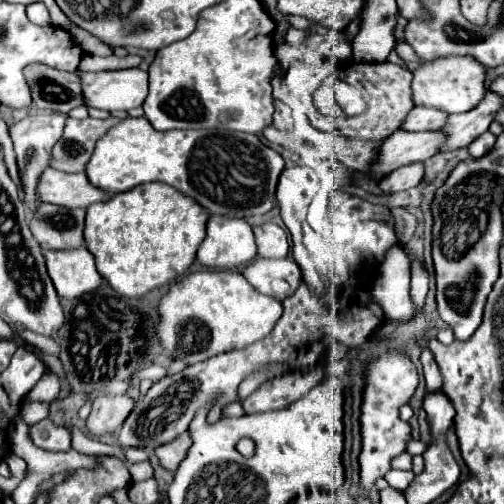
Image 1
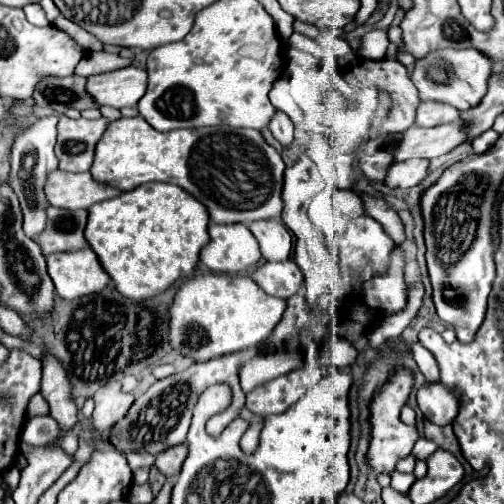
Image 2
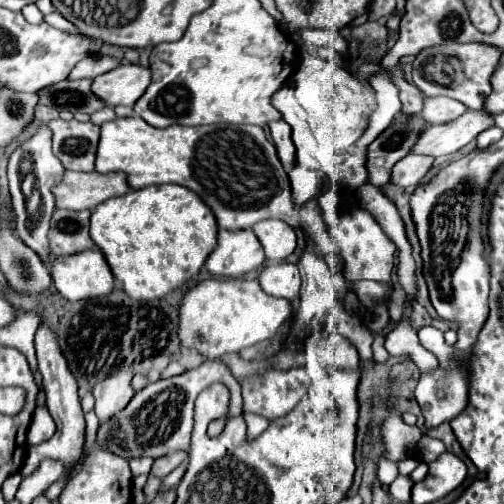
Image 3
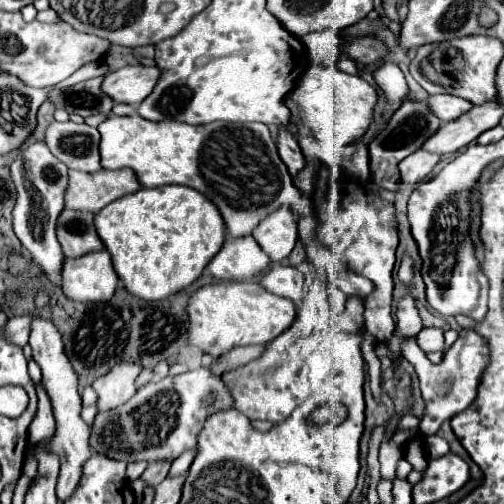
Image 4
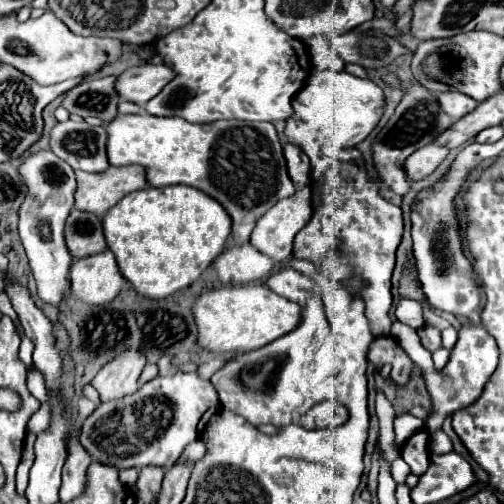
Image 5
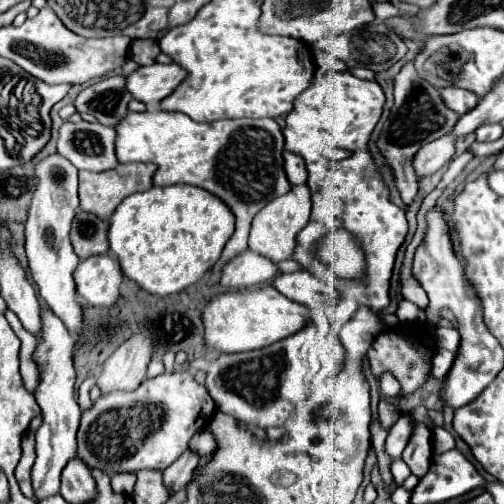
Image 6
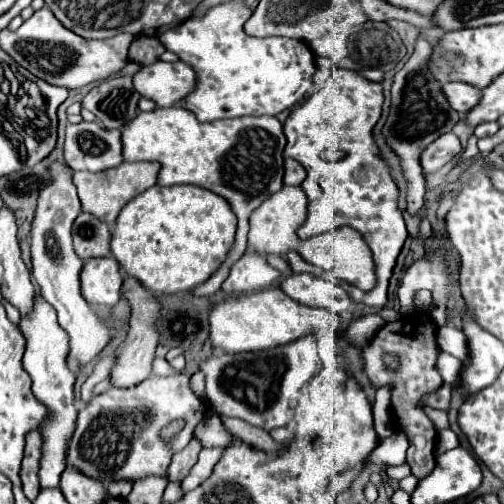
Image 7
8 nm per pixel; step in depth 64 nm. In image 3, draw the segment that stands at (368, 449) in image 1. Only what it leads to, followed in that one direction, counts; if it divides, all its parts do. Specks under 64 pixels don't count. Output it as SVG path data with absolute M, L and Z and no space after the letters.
M390 414L386 418L382 434L384 434L384 454L396 462L410 458L416 450L418 440L422 438L418 426L404 424L398 414Z

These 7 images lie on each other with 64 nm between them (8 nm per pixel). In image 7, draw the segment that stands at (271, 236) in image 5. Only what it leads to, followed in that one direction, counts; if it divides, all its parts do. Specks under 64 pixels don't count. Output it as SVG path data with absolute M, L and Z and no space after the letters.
M284 186L270 198L266 198L252 214L250 214L250 232L248 232L248 244L256 248L262 254L278 254L284 256L290 250L296 250L298 238L296 228L304 222L306 216L306 196L300 186Z

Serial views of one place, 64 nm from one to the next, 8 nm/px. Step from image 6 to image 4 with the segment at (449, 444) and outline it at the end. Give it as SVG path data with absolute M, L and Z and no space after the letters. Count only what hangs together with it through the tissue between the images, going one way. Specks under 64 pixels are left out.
M426 436L424 444L426 444L428 458L440 458L440 456L444 456L444 454L450 452L448 442L444 438L440 438L440 436Z

